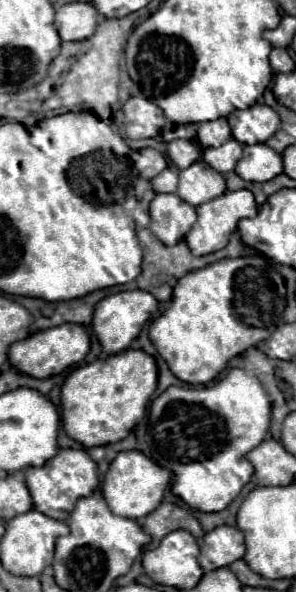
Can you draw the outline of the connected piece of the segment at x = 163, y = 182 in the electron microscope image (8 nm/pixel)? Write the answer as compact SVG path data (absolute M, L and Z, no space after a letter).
M167 166L151 182L153 182L153 190L155 192L177 192L177 168L175 166Z

